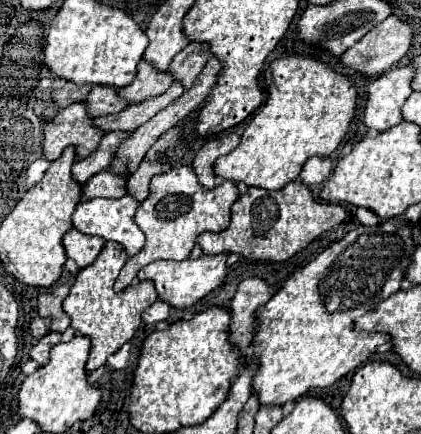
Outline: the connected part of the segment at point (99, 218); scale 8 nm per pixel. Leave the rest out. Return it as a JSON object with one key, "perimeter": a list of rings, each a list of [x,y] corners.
{"perimeter":[[[124,195],[122,199],[90,199],[86,203],[78,203],[74,215],[72,215],[72,225],[88,235],[98,235],[104,237],[106,241],[116,241],[126,247],[126,253],[132,257],[144,247],[144,235],[140,227],[134,223],[136,209],[140,207],[140,201],[134,199],[132,195]]]}

